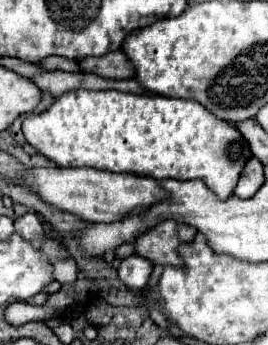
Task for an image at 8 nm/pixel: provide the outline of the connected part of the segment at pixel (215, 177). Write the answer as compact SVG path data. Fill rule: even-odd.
M69 91L57 97L47 111L27 117L23 121L23 135L29 145L59 167L93 167L111 173L151 175L155 179L201 179L219 199L227 199L233 193L239 173L251 157L249 145L231 123L213 117L197 101L163 95L145 97L121 91Z

